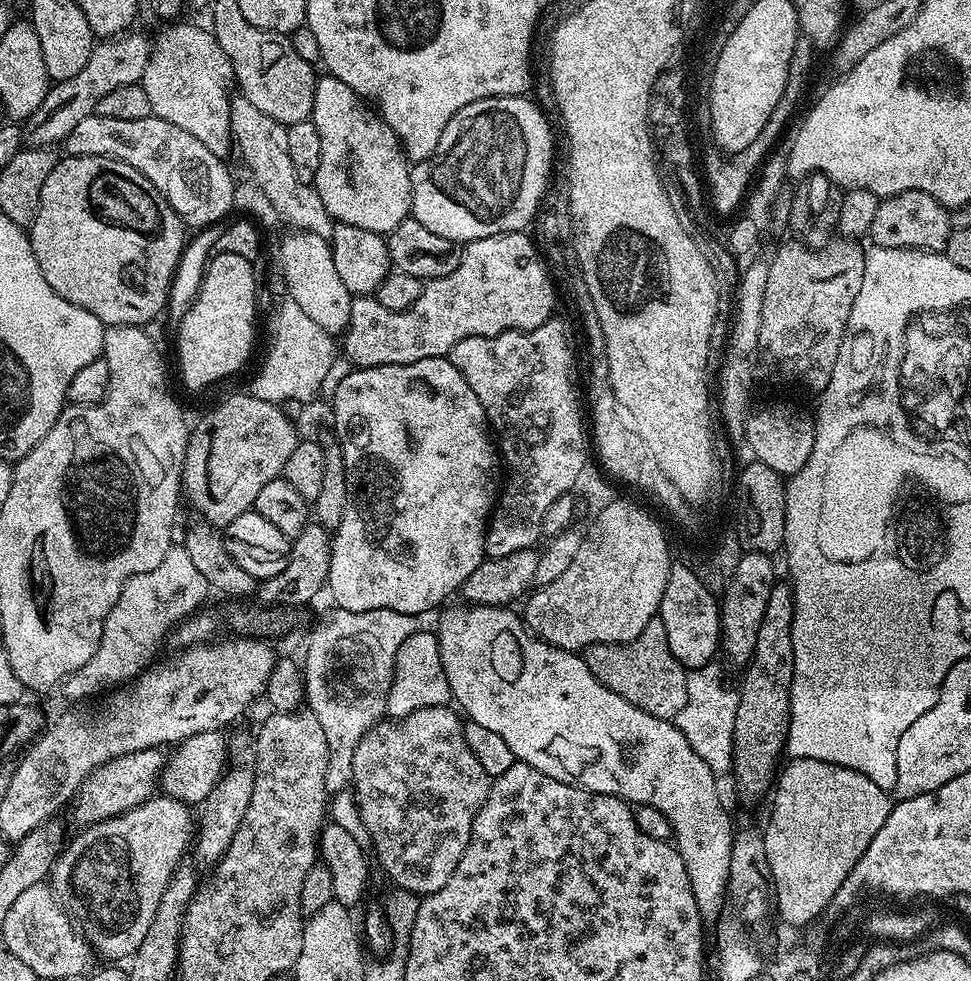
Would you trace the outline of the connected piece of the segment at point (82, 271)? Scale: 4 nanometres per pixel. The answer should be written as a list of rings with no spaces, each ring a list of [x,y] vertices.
[[[65,155],[63,158],[57,159],[54,170],[50,170],[50,174],[46,174],[46,182],[42,182],[42,198],[38,206],[38,214],[30,226],[30,239],[34,258],[38,258],[38,270],[42,274],[42,278],[46,278],[46,282],[50,282],[50,290],[54,290],[54,294],[66,298],[66,302],[70,302],[82,310],[90,310],[90,314],[94,314],[94,318],[98,318],[106,326],[114,324],[148,326],[148,323],[160,311],[162,313],[165,311],[166,305],[169,303],[172,277],[176,272],[181,252],[186,245],[184,231],[186,228],[179,214],[173,210],[170,202],[166,202],[166,198],[160,193],[158,186],[154,186],[154,182],[150,182],[150,178],[146,178],[141,172],[134,170],[134,166],[109,156]]]

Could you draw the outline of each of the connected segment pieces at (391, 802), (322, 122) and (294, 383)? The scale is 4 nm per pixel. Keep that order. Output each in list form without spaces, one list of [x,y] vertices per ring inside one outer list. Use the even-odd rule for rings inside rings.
[[[439,704],[414,710],[409,716],[384,718],[368,729],[354,750],[351,787],[371,847],[376,847],[385,874],[399,889],[423,898],[450,882],[450,874],[454,874],[454,866],[458,866],[470,842],[474,818],[488,797],[490,777],[474,758],[470,746],[466,746],[457,709]]]
[[[324,74],[316,82],[310,118],[314,126],[318,126],[318,135],[322,137],[322,162],[318,162],[314,187],[333,221],[387,234],[398,226],[398,222],[409,219],[412,207],[410,161],[404,154],[400,139],[375,107],[365,103],[358,93],[346,86],[346,82]]]
[[[289,296],[282,297],[268,324],[266,354],[249,393],[271,404],[298,400],[308,404],[327,378],[334,362],[333,337],[303,312]]]

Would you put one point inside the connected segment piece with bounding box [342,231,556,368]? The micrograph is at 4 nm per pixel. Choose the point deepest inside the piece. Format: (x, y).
(502, 285)

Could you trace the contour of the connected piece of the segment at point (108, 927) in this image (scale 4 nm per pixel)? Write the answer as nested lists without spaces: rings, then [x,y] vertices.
[[[163,794],[157,795],[155,798],[147,800],[145,804],[140,804],[137,808],[132,808],[129,812],[124,812],[121,816],[115,816],[109,820],[104,820],[101,824],[94,824],[83,829],[81,836],[76,836],[72,841],[67,841],[66,847],[61,851],[56,858],[56,863],[52,865],[50,873],[50,887],[53,892],[57,893],[59,899],[64,902],[69,902],[75,896],[88,896],[88,913],[85,914],[84,928],[82,924],[82,932],[89,944],[97,953],[100,952],[105,956],[105,961],[120,962],[120,959],[130,958],[138,950],[138,946],[142,946],[142,938],[146,938],[146,930],[150,930],[150,922],[154,918],[154,910],[158,910],[158,902],[162,898],[162,894],[166,890],[166,886],[170,882],[170,878],[174,874],[181,860],[185,859],[187,850],[194,840],[194,816],[190,813],[189,805],[183,804],[181,800],[171,800],[170,797]]]

